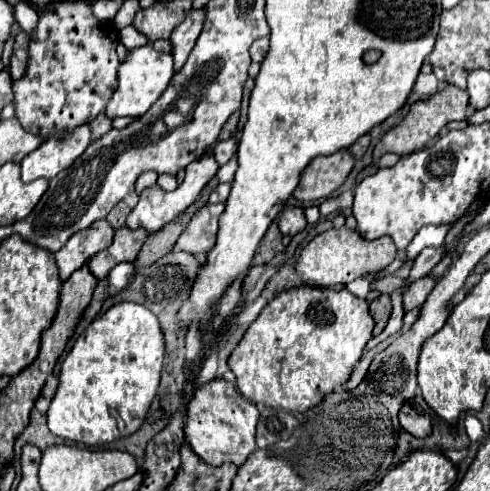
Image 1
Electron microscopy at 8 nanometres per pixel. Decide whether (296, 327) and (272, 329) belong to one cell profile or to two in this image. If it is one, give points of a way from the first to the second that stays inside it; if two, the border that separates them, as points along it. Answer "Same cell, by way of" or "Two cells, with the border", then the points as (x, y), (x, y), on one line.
Same cell, by way of (284, 333)

